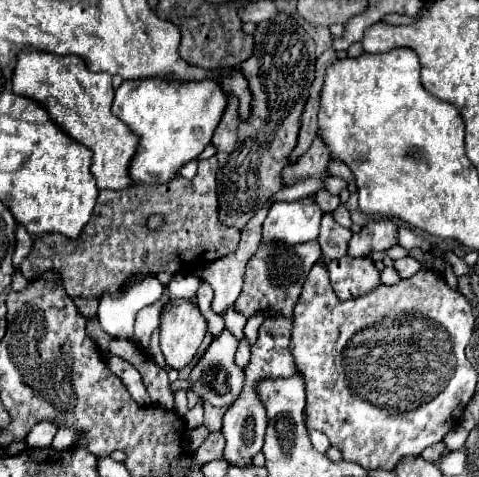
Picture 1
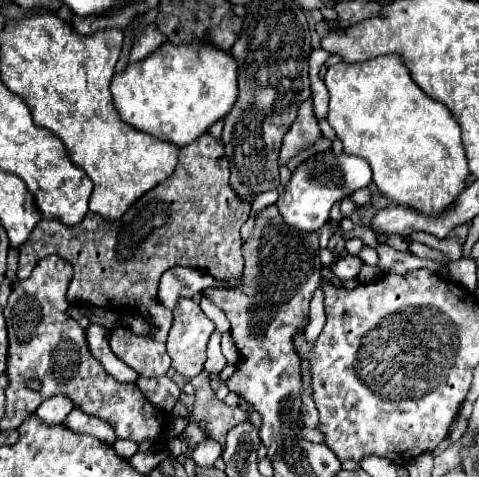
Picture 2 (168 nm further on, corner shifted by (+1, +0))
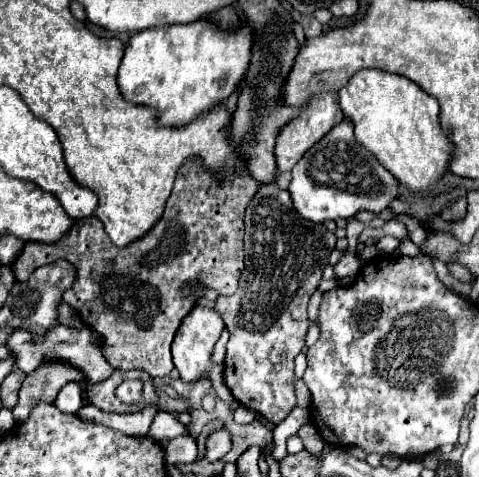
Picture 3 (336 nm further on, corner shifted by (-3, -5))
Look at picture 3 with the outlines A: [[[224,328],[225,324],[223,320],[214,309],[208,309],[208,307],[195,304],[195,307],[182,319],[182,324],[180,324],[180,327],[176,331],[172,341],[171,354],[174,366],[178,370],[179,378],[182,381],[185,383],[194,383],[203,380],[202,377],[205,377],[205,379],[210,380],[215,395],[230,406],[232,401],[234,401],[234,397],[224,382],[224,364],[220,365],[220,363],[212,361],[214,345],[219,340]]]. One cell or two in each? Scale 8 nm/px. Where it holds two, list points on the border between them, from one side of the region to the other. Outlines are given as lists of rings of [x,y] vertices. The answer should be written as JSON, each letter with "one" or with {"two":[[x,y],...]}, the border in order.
{"A":"one"}

